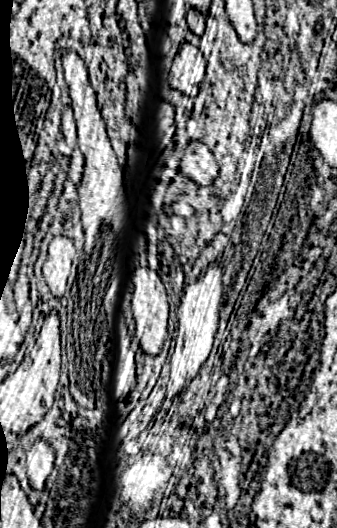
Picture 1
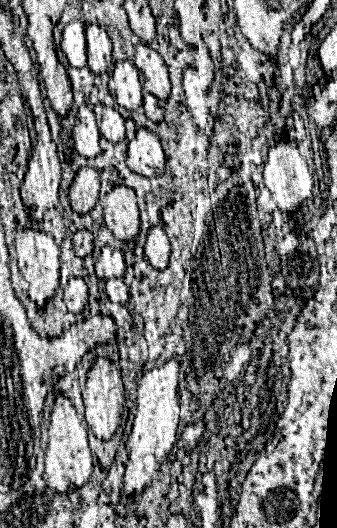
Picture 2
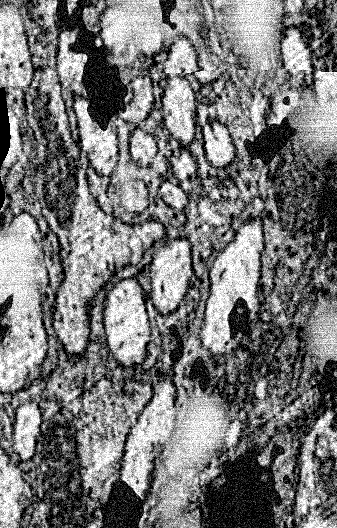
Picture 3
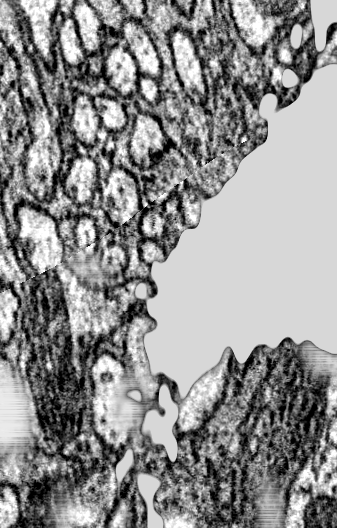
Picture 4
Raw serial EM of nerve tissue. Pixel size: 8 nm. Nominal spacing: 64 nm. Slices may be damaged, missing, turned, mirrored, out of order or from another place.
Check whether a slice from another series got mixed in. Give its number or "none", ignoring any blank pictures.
none

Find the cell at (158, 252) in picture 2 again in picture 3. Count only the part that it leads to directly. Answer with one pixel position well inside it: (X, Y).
(221, 152)

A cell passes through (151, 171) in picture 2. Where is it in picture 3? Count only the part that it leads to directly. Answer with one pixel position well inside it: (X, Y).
(181, 65)

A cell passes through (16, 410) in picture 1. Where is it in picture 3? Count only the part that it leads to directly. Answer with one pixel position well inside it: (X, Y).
(15, 365)

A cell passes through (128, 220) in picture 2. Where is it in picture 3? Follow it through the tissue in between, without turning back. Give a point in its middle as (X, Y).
(179, 101)

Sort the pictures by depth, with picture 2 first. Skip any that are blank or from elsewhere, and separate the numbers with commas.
2, 1, 4, 3

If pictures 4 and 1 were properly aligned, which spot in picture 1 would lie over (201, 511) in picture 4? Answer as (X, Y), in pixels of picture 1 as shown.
(175, 460)

